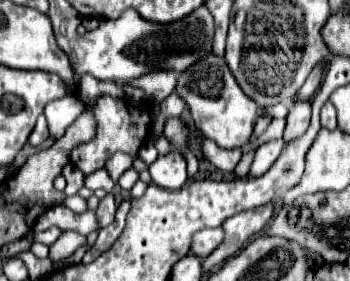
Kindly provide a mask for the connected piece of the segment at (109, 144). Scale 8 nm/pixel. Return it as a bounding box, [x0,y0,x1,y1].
[71,95,151,175]

